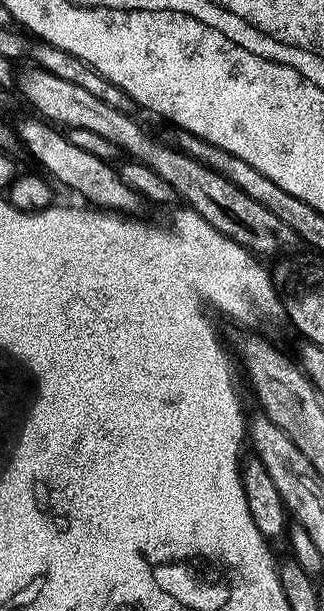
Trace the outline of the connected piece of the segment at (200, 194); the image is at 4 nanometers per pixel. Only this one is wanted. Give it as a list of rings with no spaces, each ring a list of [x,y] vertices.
[[[37,67],[29,68],[19,75],[18,89],[26,96],[27,103],[34,108],[31,110],[37,116],[67,130],[92,131],[102,139],[108,139],[115,150],[122,152],[123,149],[129,160],[138,161],[160,175],[176,191],[179,202],[195,209],[215,231],[223,233],[255,255],[274,257],[296,245],[294,232],[280,223],[280,219],[276,219],[276,215],[272,215],[268,207],[256,203],[256,199],[252,199],[252,195],[244,195],[244,191],[240,191],[236,183],[224,179],[224,175],[192,159],[173,144],[170,146],[157,141],[136,118],[130,117],[134,115],[127,110],[112,107],[109,103],[104,103],[104,99],[90,94],[84,87],[68,83],[48,71]]]

